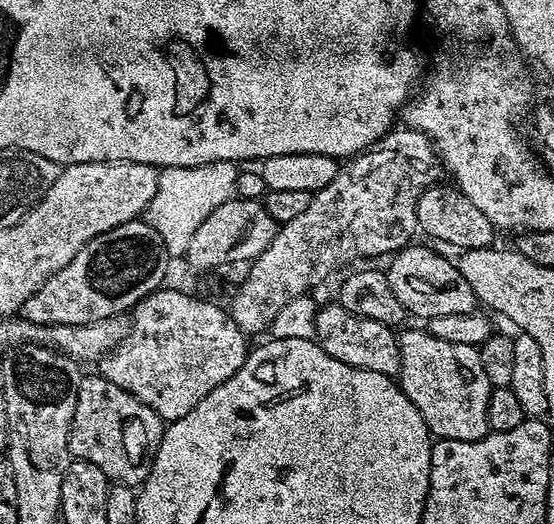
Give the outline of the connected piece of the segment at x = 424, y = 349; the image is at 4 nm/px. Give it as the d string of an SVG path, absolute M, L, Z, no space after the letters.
M403 328L397 334L398 350L400 351L400 371L396 378L402 386L404 395L412 399L416 411L424 419L435 438L443 441L481 441L491 432L488 423L488 399L491 384L488 375L484 375L484 367L480 364L480 355L473 345L464 343L448 343L448 339L436 339L429 331L422 333L418 329Z

